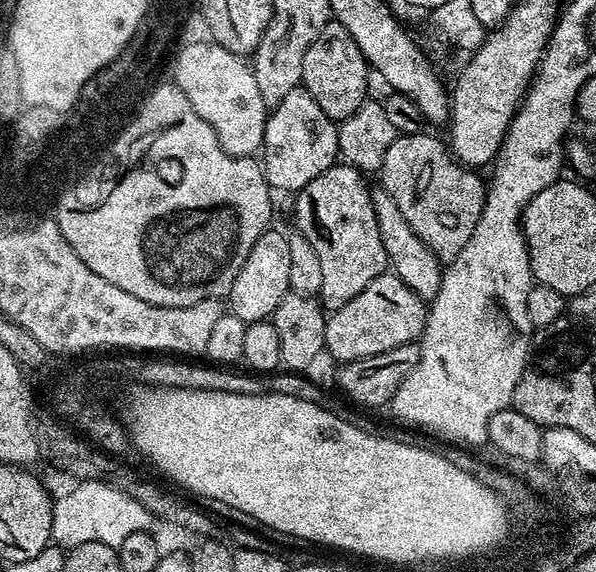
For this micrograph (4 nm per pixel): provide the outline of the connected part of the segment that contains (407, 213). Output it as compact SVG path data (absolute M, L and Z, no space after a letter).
M428 132L396 137L392 146L388 146L388 154L384 154L380 184L395 199L415 236L438 260L449 262L464 250L468 238L472 238L472 230L476 230L476 222L484 210L487 185L484 180L482 184L475 169L454 159L445 139L437 140Z

